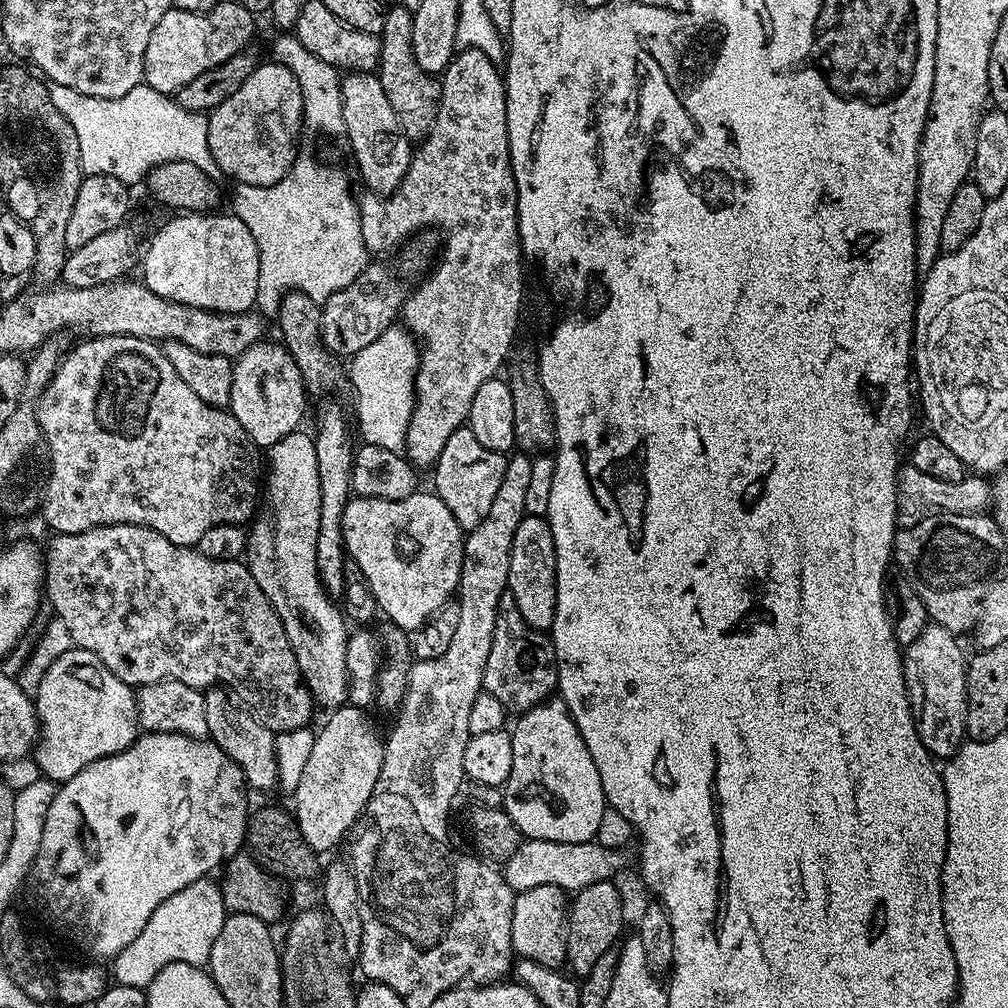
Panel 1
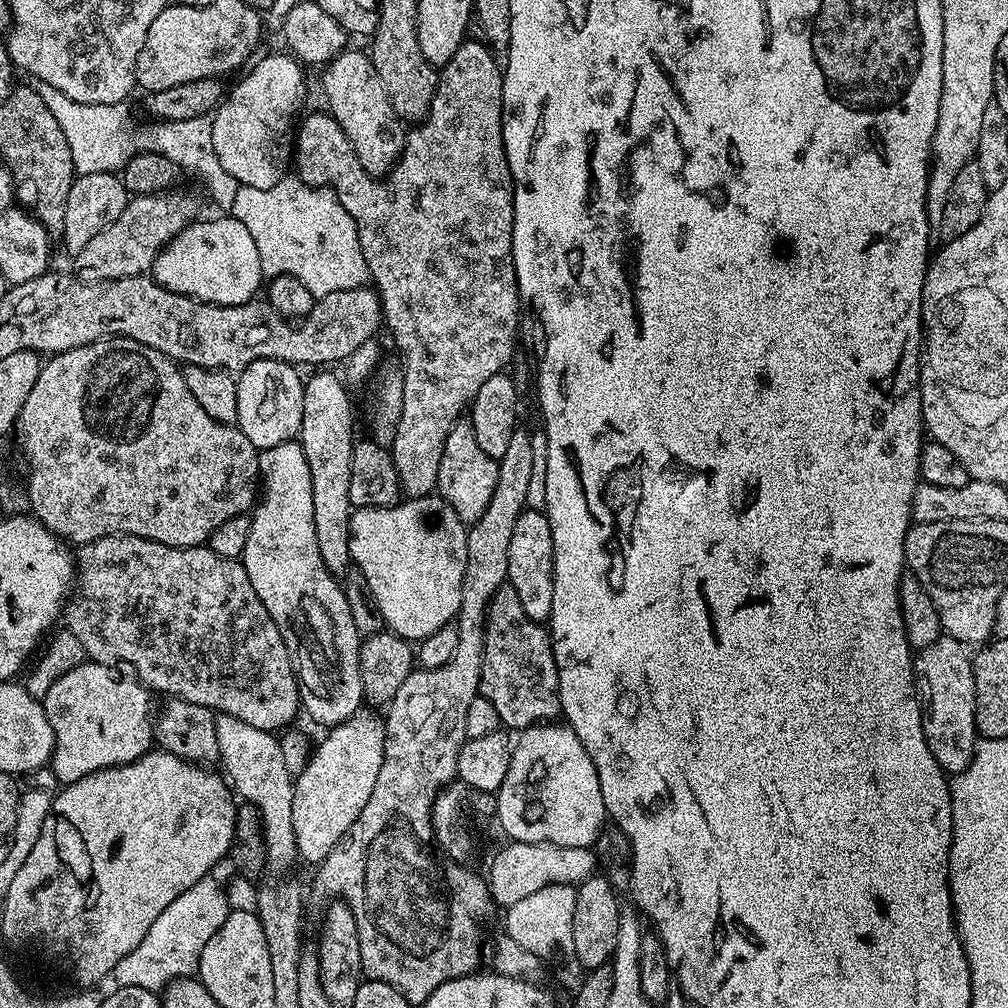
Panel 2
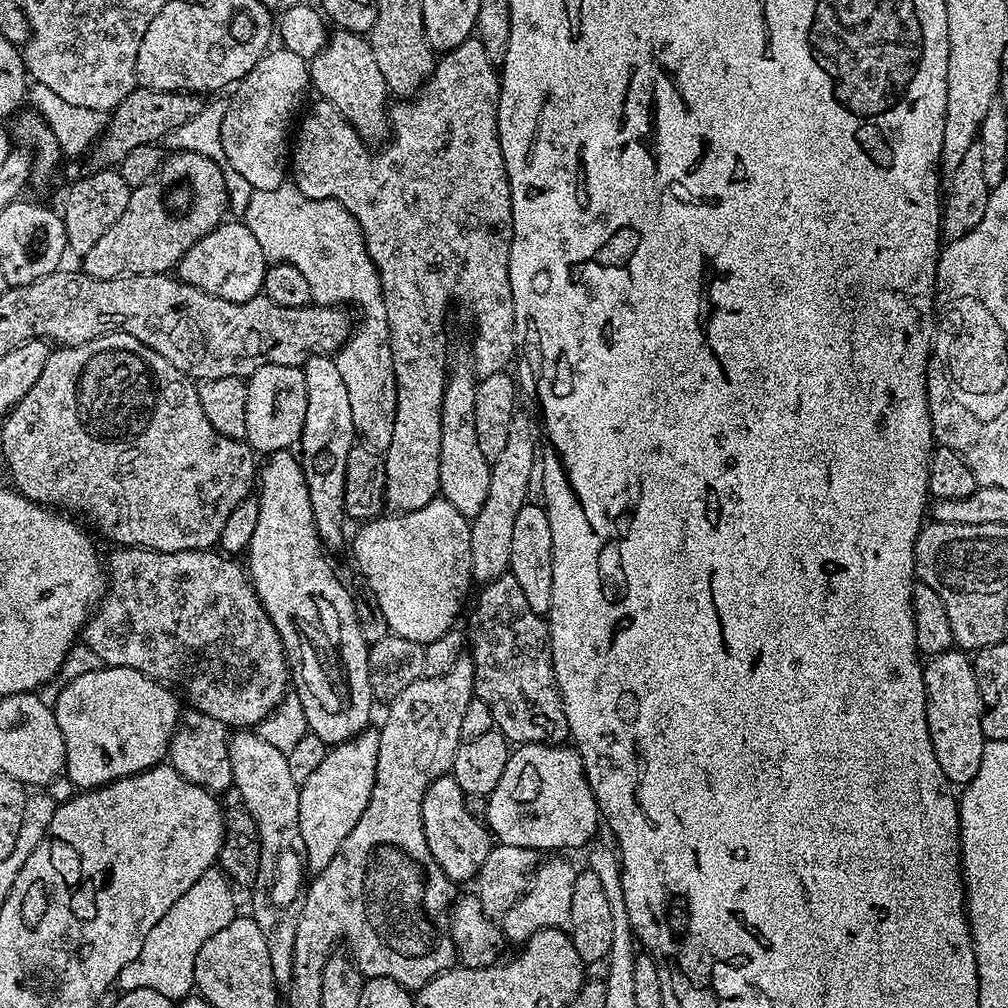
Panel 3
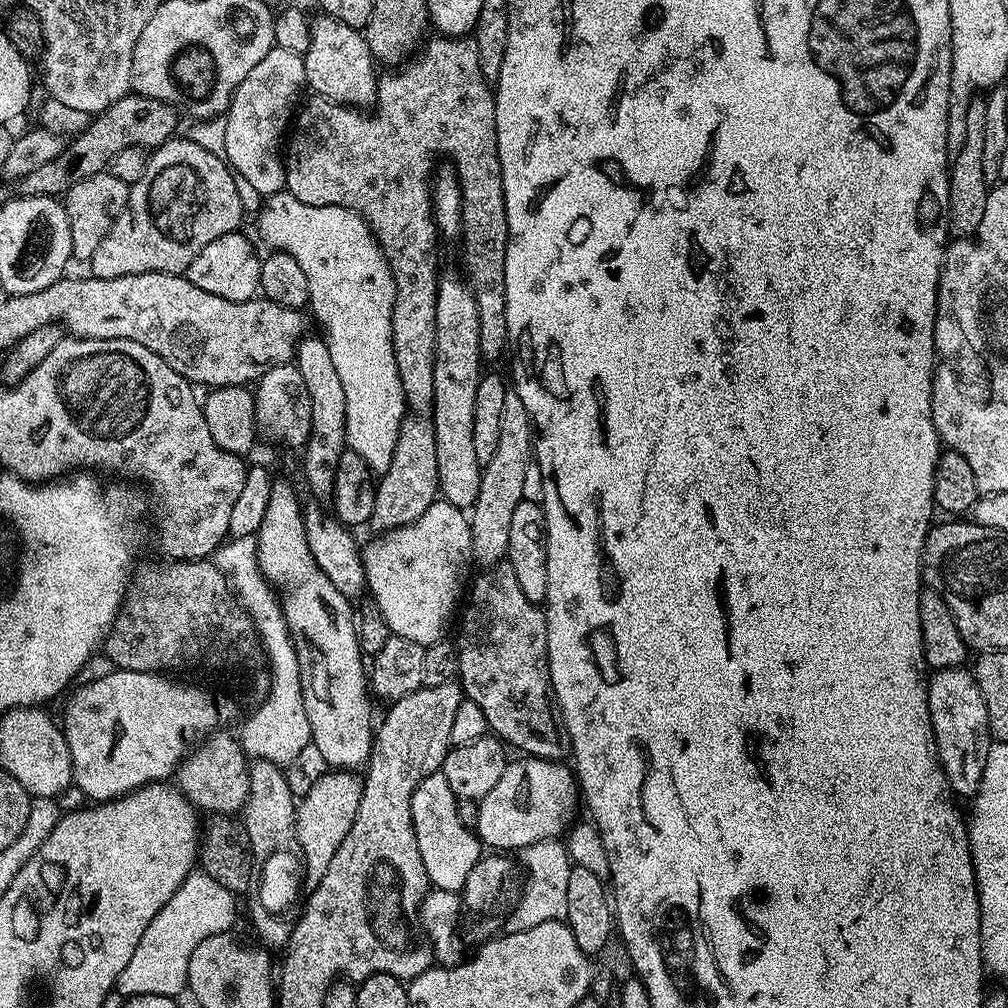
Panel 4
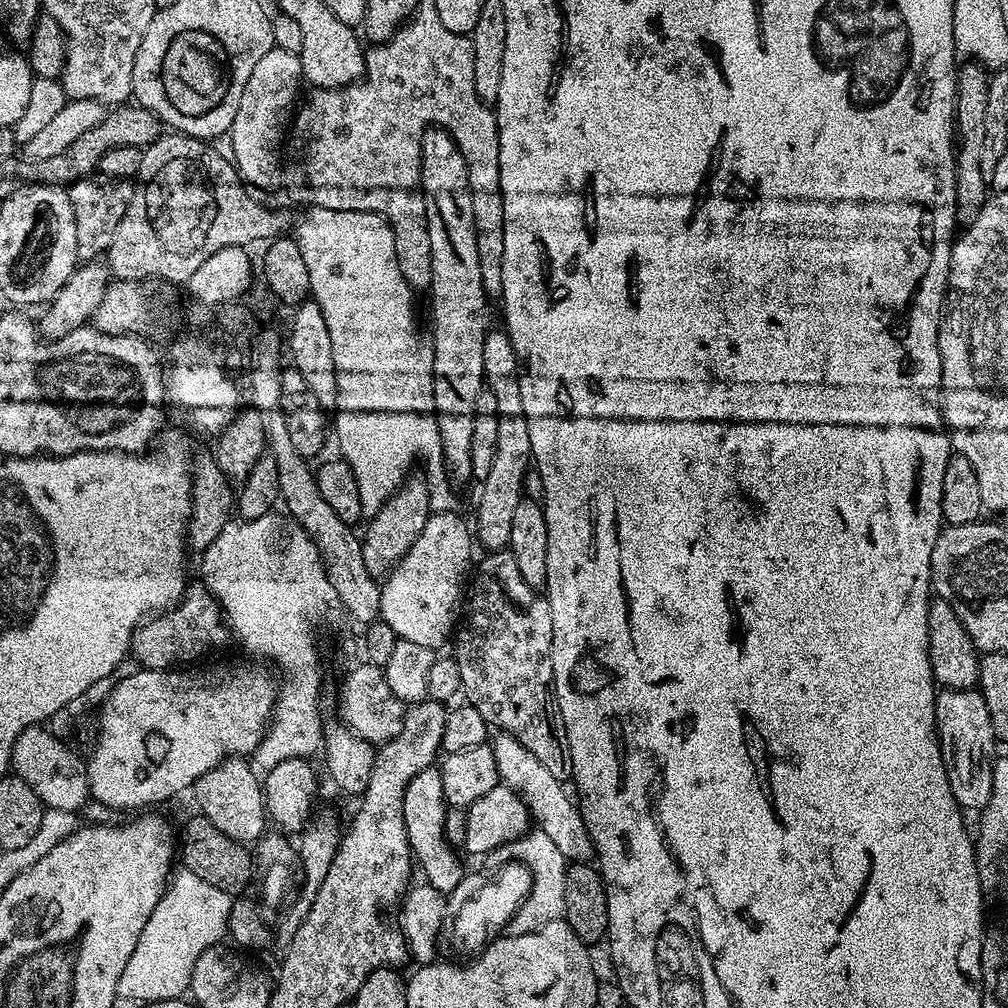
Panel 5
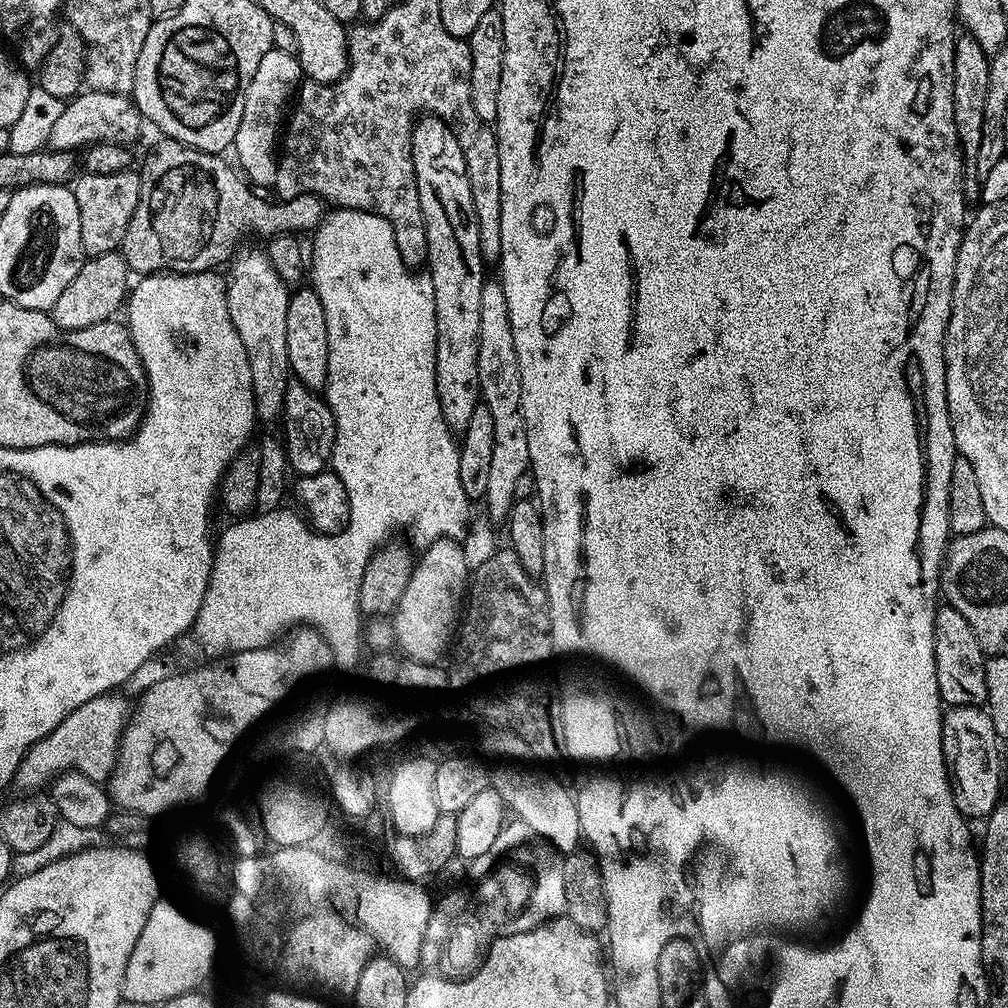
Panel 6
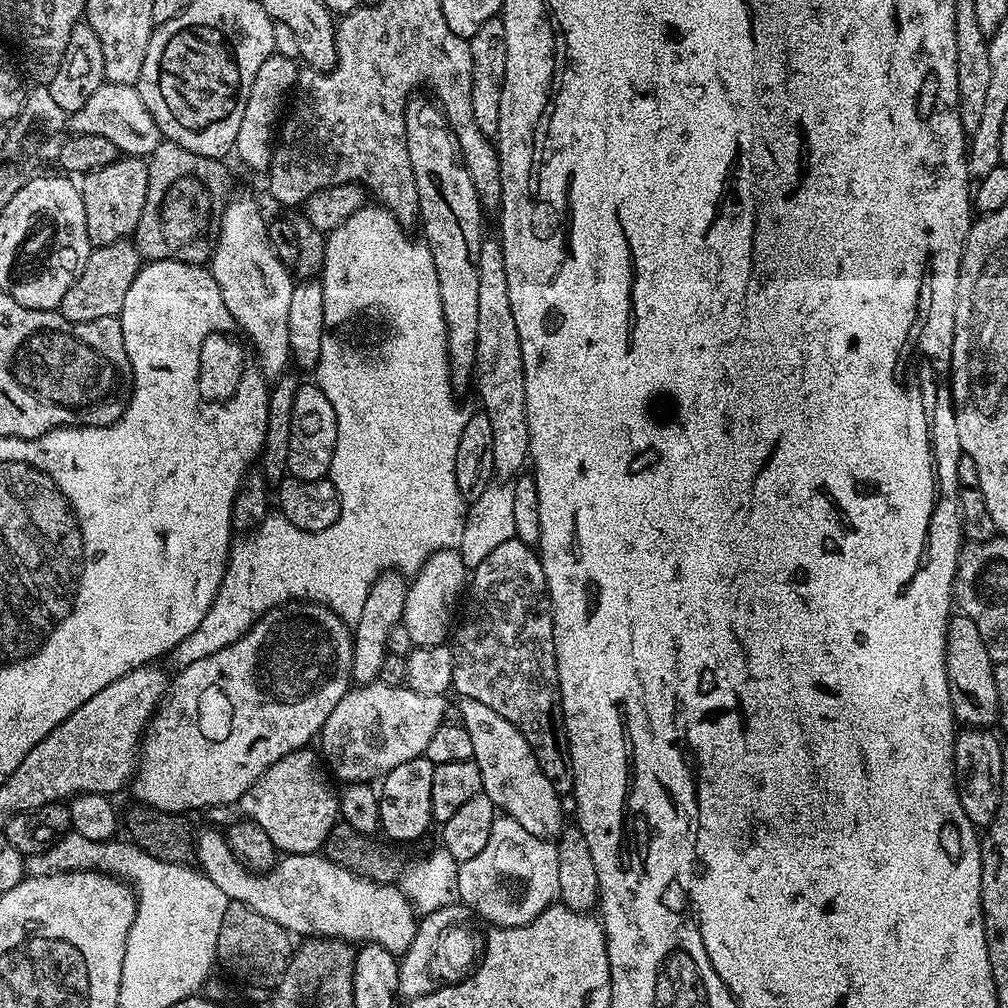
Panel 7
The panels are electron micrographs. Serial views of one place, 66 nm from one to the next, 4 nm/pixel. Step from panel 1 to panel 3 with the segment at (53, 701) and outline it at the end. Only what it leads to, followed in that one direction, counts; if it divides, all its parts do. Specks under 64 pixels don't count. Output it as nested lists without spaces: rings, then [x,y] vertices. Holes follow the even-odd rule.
[[[96,667],[100,668],[74,677],[57,694],[54,703],[58,729],[65,739],[64,772],[80,790],[103,788],[157,767],[163,761],[160,759],[169,755],[173,733],[178,727],[176,719],[180,716],[176,696],[172,693],[175,691],[161,681],[152,680],[133,668]]]

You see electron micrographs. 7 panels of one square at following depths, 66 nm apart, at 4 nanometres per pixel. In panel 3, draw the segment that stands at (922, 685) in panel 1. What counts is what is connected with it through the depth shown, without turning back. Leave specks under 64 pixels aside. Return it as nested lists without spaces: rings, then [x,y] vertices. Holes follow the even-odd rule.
[[[960,650],[943,652],[933,656],[924,664],[924,689],[926,690],[926,714],[930,742],[934,754],[938,758],[938,766],[942,766],[942,774],[946,774],[949,785],[967,786],[978,774],[978,766],[982,766],[982,750],[986,743],[982,730],[982,714],[984,703],[978,690],[976,669],[973,661],[964,656]]]

